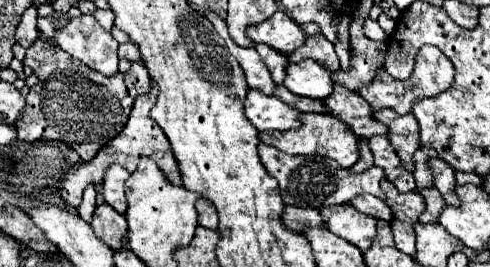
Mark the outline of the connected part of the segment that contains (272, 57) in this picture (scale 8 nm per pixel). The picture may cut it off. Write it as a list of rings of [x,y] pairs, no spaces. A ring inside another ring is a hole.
[[[255,45],[257,53],[261,55],[263,63],[267,65],[269,73],[271,73],[271,79],[281,85],[283,83],[283,75],[285,75],[285,63],[287,63],[287,55],[281,55],[277,51],[273,51],[271,47],[265,47],[265,45]]]

